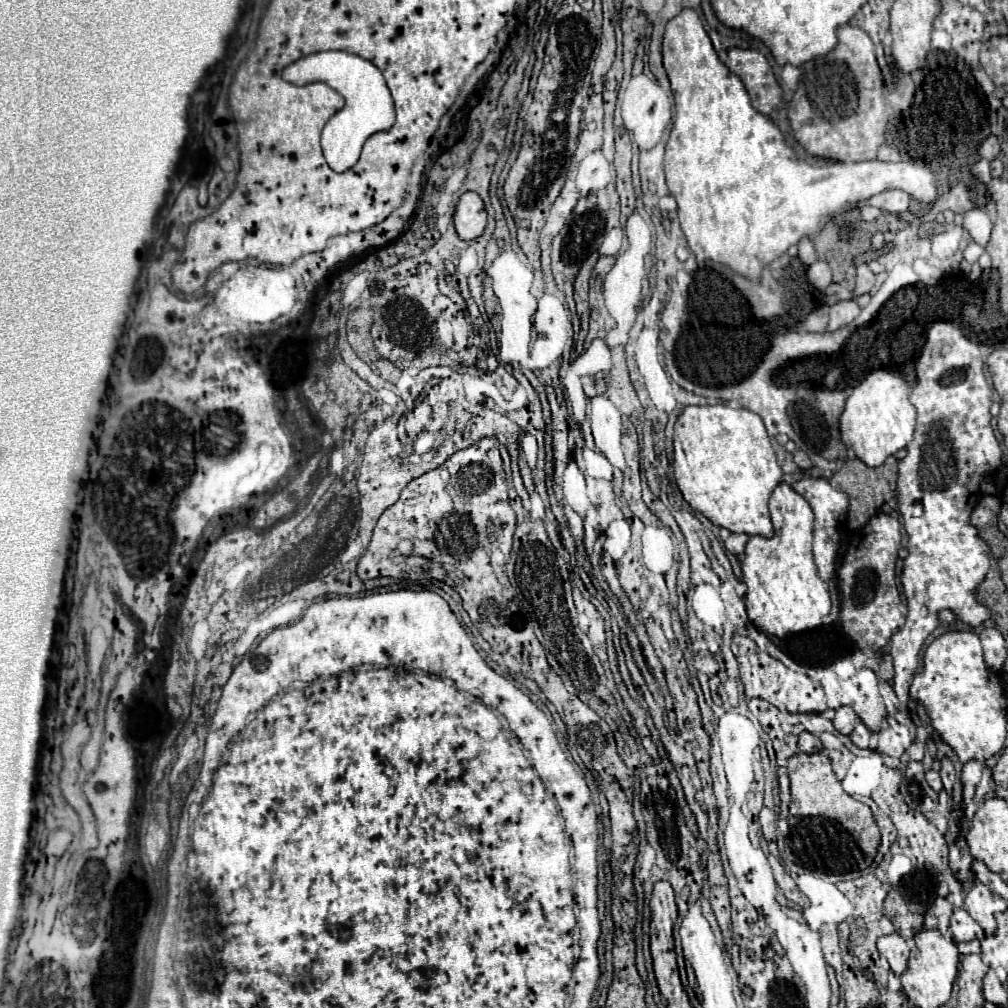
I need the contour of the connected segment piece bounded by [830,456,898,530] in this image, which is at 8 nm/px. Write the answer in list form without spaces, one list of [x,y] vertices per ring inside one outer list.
[[[890,456],[882,466],[878,468],[868,468],[862,460],[854,458],[854,460],[846,460],[842,464],[842,468],[838,472],[834,472],[830,484],[836,490],[842,490],[844,494],[848,494],[850,498],[850,510],[848,510],[848,526],[852,530],[862,528],[876,512],[878,508],[888,502],[890,498],[894,498],[894,490],[896,490],[896,478],[898,478],[898,466],[896,466],[896,458]]]

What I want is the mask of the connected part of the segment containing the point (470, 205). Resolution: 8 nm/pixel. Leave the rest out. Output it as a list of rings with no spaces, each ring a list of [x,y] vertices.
[[[464,192],[454,212],[456,234],[460,240],[474,240],[486,228],[484,202],[476,192]]]

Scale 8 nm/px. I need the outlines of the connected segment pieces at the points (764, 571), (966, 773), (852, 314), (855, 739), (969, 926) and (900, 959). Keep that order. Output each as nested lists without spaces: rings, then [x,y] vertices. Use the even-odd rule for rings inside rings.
[[[780,484],[770,496],[770,516],[774,524],[774,536],[772,538],[750,536],[744,551],[745,557],[742,560],[742,572],[744,572],[742,580],[748,586],[746,612],[752,624],[760,628],[762,632],[782,638],[792,632],[802,632],[802,630],[822,626],[822,620],[830,612],[830,594],[828,594],[828,586],[820,580],[818,568],[812,560],[814,516],[808,502],[800,494],[796,494],[788,484]]]
[[[966,762],[964,768],[962,768],[962,774],[960,774],[960,780],[962,780],[962,812],[966,812],[968,808],[968,802],[972,802],[974,798],[974,792],[976,792],[976,786],[980,782],[980,774],[982,774],[982,768],[984,764],[982,762]]]
[[[842,300],[842,302],[834,304],[834,306],[830,308],[828,330],[836,330],[836,328],[840,328],[840,326],[850,324],[858,314],[860,314],[860,308],[858,308],[856,300]]]
[[[858,722],[858,724],[854,726],[852,734],[850,734],[852,744],[856,744],[858,748],[868,748],[868,738],[870,738],[870,730],[868,730],[862,722]]]
[[[956,908],[950,920],[950,934],[956,942],[970,942],[978,938],[980,926],[964,908]]]
[[[892,932],[888,936],[880,936],[878,938],[878,952],[882,956],[886,956],[894,974],[902,974],[906,970],[910,946],[898,932]]]

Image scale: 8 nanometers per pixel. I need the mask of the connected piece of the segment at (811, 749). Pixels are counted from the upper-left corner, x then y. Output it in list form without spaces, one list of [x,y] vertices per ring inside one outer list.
[[[802,732],[798,736],[798,750],[800,752],[806,752],[806,754],[814,754],[814,752],[820,752],[822,750],[822,742],[818,740],[818,736],[810,734],[810,732]]]

